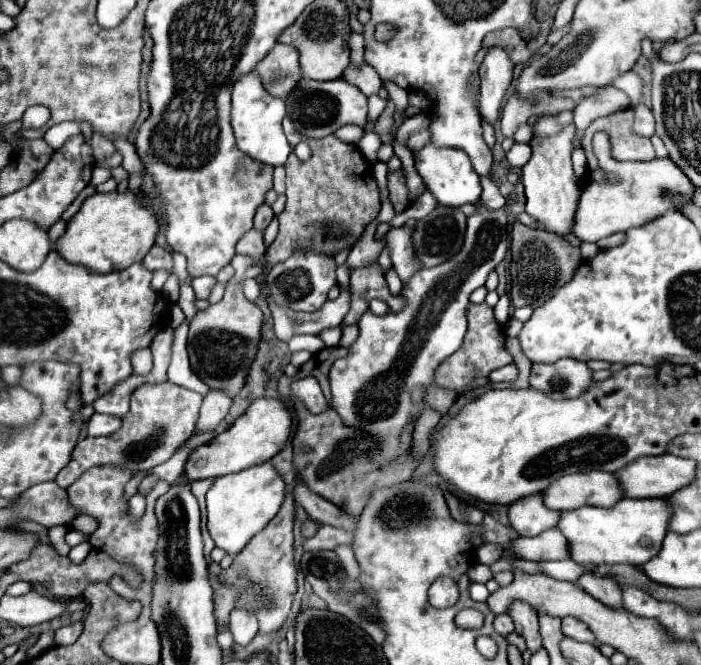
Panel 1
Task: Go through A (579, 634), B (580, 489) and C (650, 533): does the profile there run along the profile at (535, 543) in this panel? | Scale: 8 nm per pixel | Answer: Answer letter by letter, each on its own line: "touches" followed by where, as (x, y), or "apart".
A: apart
B: apart
C: touches (564, 538)

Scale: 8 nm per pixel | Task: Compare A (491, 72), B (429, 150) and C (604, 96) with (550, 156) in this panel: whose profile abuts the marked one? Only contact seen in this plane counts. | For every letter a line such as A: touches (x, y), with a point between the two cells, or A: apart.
A: apart
B: apart
C: touches (575, 128)

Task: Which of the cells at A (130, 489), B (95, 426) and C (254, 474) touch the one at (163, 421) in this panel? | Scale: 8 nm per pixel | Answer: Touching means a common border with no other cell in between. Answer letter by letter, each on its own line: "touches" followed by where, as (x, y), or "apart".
A: touches (141, 471)
B: touches (107, 435)
C: apart

